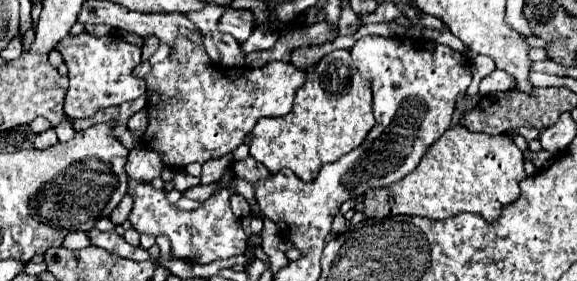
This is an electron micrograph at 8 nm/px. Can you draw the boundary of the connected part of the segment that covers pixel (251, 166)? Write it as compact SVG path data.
M251 156L245 158L245 160L241 160L241 162L235 162L233 164L233 172L235 172L235 176L247 180L249 184L255 184L255 182L271 176L269 170L263 164L259 164L257 160L253 160Z

